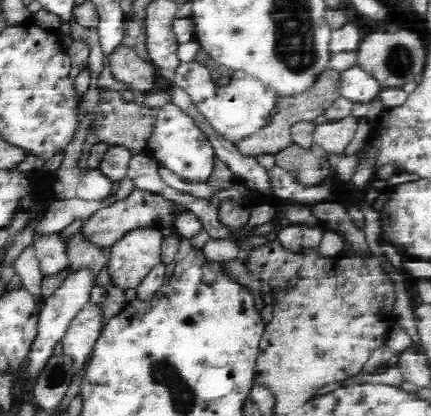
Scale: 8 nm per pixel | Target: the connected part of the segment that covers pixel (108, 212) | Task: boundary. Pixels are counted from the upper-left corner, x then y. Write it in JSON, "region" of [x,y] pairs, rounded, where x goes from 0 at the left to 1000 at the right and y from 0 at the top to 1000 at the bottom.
{"region":[[[313,450],[288,481],[262,481],[241,490],[232,507],[223,507],[213,522],[195,531],[188,550],[195,567],[204,567],[209,579],[244,599],[262,591],[309,550],[357,548],[387,565],[387,560],[406,555],[408,517],[436,512],[436,507],[436,500],[413,493],[408,483],[385,478],[376,466]]]}

